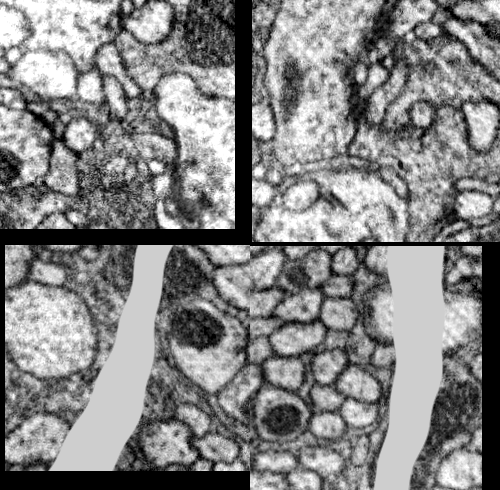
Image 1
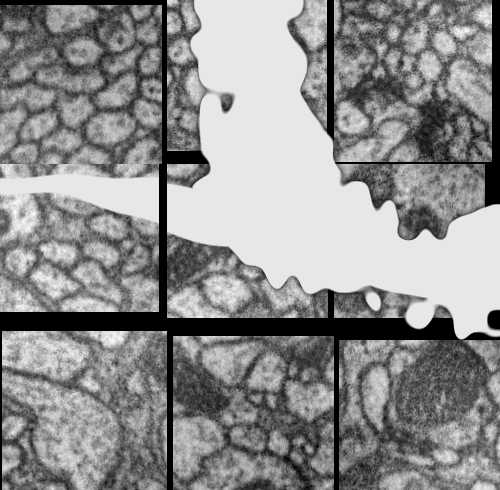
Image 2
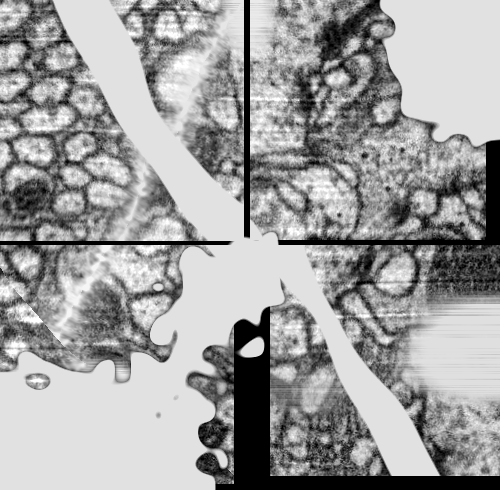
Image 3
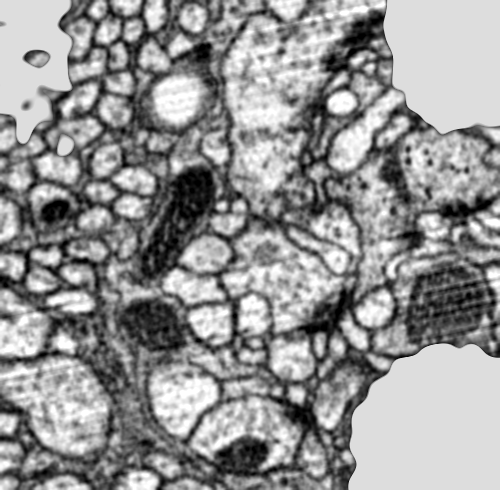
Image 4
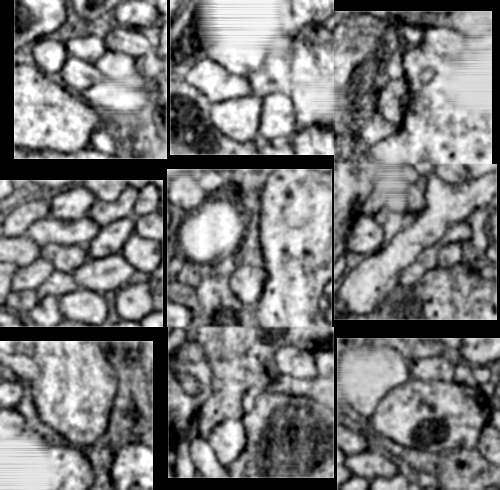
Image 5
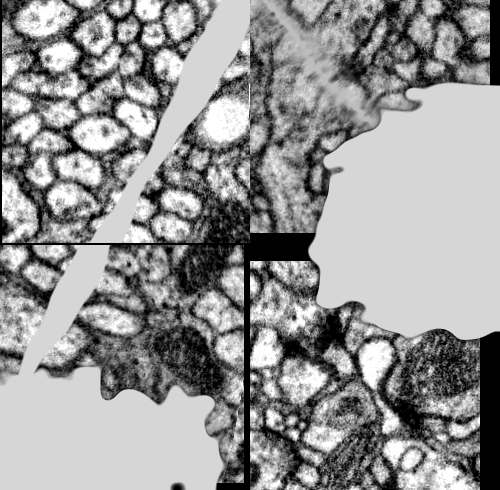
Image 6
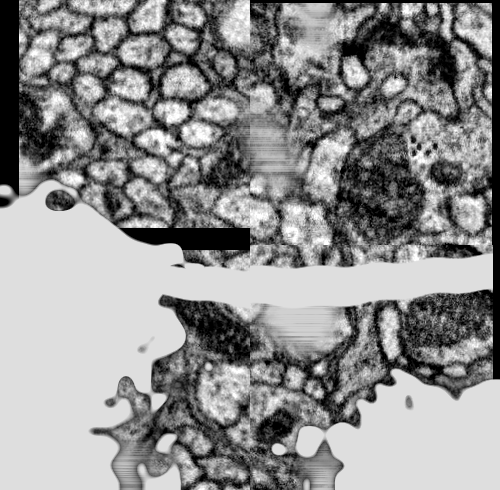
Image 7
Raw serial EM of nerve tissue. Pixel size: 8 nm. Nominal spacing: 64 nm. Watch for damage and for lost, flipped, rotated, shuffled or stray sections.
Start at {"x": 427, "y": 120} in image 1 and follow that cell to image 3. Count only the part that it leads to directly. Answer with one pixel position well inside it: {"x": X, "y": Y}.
{"x": 384, "y": 110}

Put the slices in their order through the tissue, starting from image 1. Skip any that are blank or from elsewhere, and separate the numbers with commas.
1, 3, 4, 5, 6, 2, 7

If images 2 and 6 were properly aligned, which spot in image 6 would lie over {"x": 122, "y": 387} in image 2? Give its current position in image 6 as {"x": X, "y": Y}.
{"x": 136, "y": 378}

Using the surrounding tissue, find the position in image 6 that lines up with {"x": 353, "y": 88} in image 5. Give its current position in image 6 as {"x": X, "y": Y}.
{"x": 334, "y": 464}

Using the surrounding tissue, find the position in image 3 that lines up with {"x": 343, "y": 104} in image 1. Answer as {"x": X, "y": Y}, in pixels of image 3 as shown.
{"x": 294, "y": 101}

